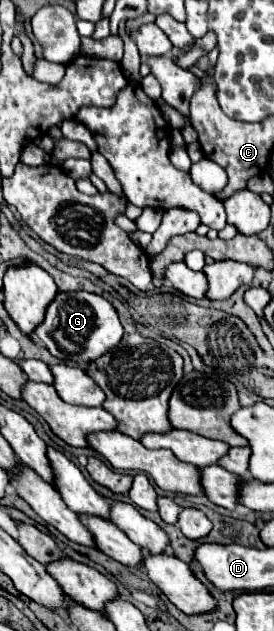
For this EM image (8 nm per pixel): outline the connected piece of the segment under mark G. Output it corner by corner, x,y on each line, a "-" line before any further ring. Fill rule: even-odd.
86,290
58,292
46,308
42,324
38,324
38,328
34,330
34,338
40,340
52,356
60,358
66,364
84,364
96,360
110,348
114,348
122,340
122,334
124,328
114,306
106,298

